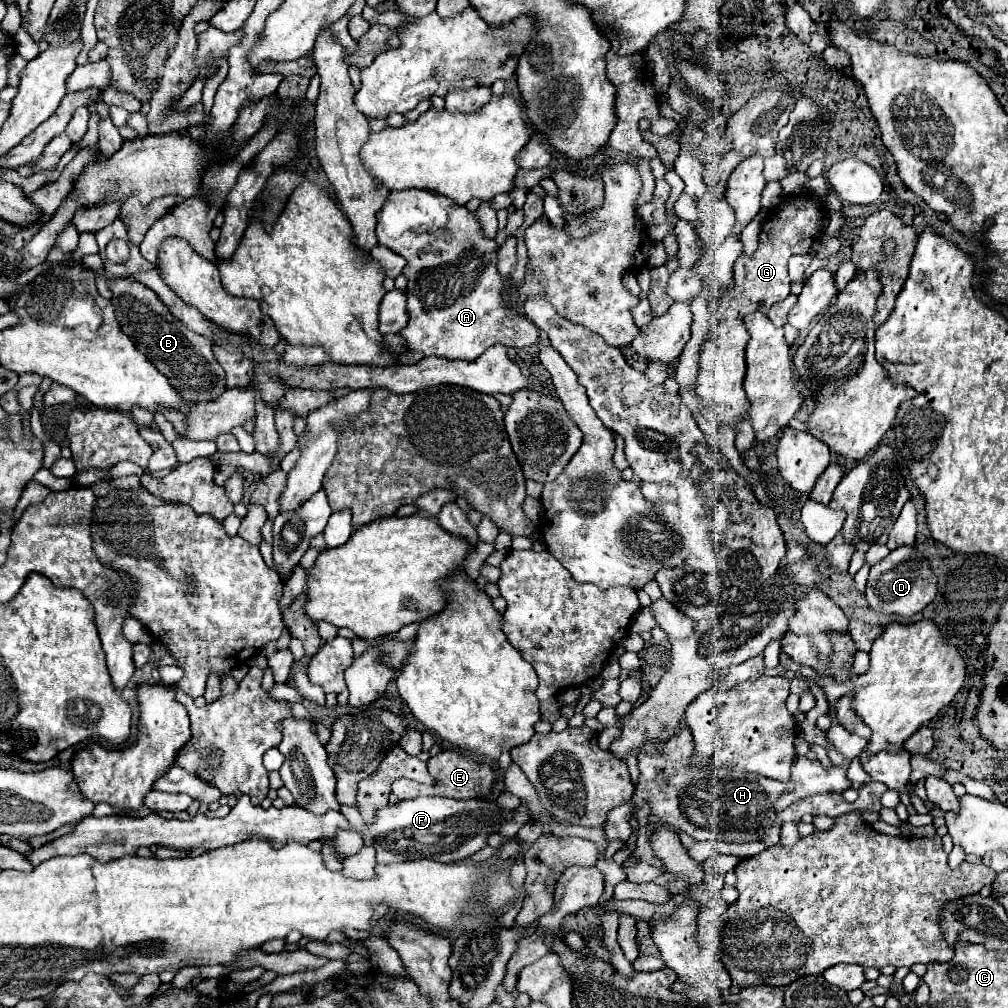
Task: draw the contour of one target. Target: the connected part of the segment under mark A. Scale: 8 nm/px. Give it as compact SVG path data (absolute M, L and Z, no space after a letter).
M394 190L378 212L376 236L380 246L390 248L406 260L402 274L408 280L406 296L410 320L398 334L406 340L408 350L422 352L424 356L472 362L494 344L502 344L506 348L526 348L538 340L538 328L526 316L504 304L504 280L496 270L498 244L496 240L484 236L482 224L466 206L430 190Z

